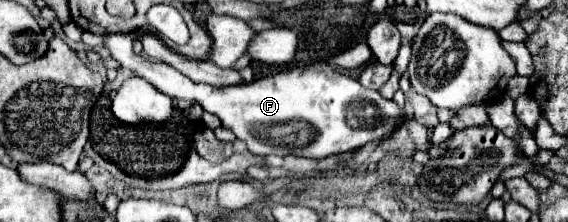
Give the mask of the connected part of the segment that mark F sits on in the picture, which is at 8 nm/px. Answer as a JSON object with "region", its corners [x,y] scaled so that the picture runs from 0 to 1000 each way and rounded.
{"region":[[[190,153],[187,216],[215,306],[257,351],[282,414],[310,450],[345,459],[363,505],[384,523],[391,568],[408,586],[419,631],[433,640],[437,676],[451,703],[518,694],[539,712],[574,712],[585,694],[623,685],[648,640],[687,613],[701,577],[704,486],[697,459],[676,450],[662,405],[641,396],[630,360],[592,324],[570,279],[553,279],[535,306],[511,306],[440,378],[430,369],[380,396],[373,378],[338,369],[296,288],[264,279],[250,252],[239,252],[229,153]]]}

